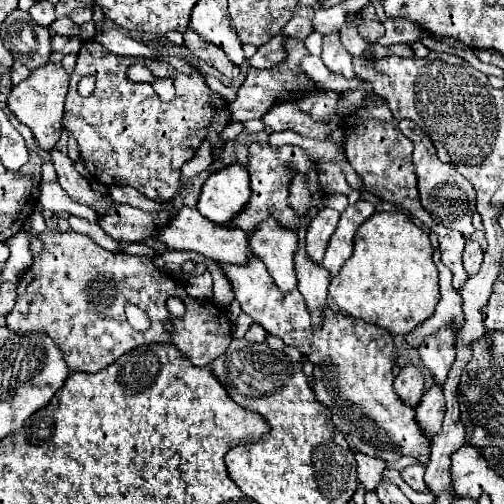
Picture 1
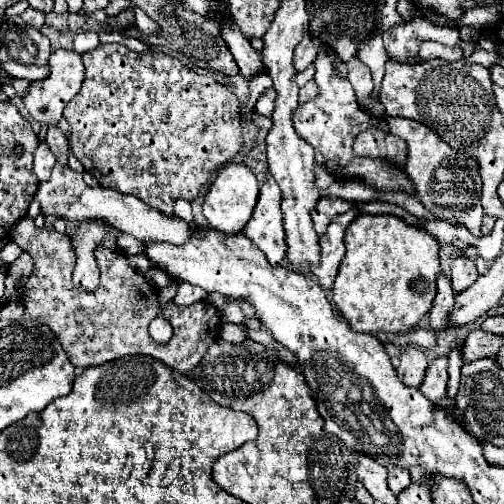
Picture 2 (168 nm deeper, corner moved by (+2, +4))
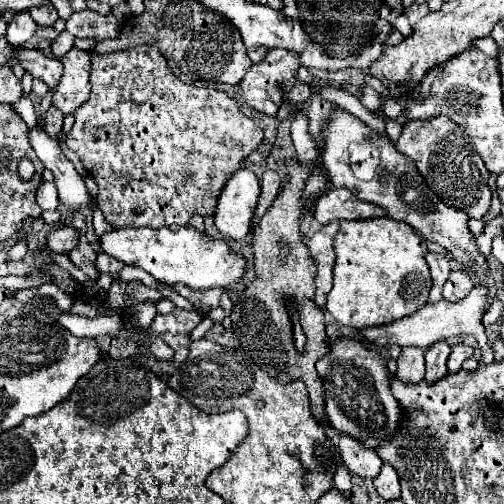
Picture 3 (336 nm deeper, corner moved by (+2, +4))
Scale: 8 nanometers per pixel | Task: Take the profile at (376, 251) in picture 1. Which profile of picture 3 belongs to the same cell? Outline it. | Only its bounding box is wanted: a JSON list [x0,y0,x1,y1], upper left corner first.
[326,218,432,330]

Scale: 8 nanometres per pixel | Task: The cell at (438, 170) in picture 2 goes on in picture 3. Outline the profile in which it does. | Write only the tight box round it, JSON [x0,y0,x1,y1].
[396,114,492,218]

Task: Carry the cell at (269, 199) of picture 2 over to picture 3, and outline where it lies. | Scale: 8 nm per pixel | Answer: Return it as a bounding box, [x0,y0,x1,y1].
[254,170,280,222]

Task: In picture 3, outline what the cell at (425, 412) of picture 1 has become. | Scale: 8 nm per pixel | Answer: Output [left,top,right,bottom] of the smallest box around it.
[424,340,450,384]

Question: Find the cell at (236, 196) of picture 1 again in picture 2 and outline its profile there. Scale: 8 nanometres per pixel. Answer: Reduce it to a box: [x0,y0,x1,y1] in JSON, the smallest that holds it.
[202,164,258,234]

